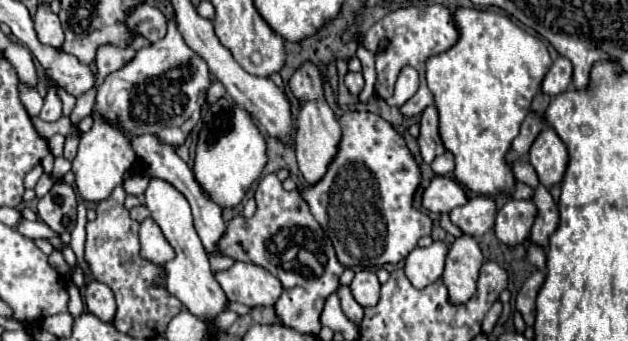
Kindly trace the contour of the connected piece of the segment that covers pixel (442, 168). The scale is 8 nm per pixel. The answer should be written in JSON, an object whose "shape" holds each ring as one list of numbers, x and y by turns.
{"shape":[[444,151,432,161,432,171,436,175,450,175,454,171,454,155,450,151]]}

